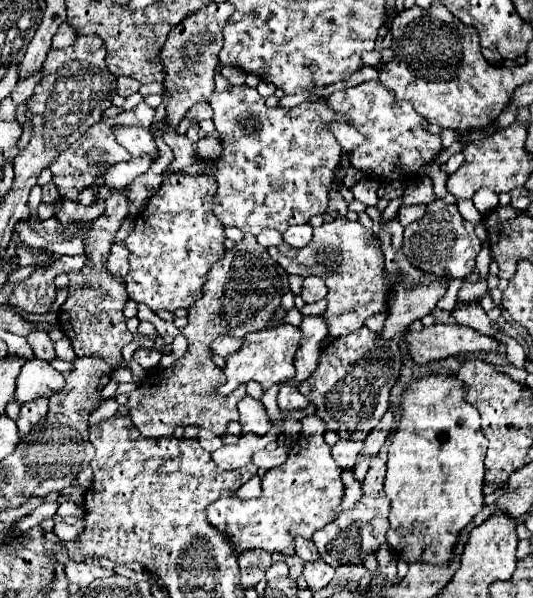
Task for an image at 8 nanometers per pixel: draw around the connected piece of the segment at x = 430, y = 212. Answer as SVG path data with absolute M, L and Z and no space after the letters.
M436 199L430 205L426 205L426 213L422 219L410 223L404 229L402 251L414 267L418 267L426 273L446 275L452 279L464 279L466 275L470 275L474 271L476 255L480 253L480 245L482 245L480 239L474 235L474 225L458 213L456 203L446 205L444 201Z

